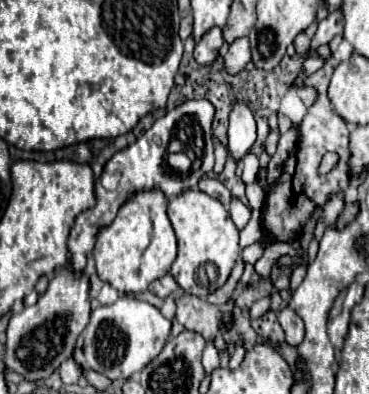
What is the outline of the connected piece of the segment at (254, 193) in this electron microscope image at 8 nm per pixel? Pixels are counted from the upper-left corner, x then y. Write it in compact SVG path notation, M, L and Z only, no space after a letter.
M255 183L247 185L247 199L250 206L256 206L256 210L262 210L264 207L265 193L261 187Z

